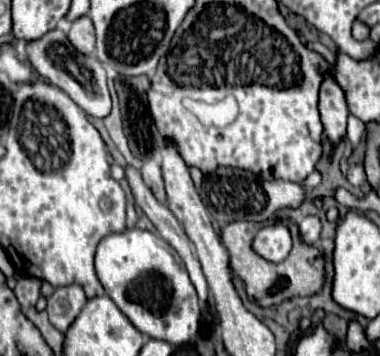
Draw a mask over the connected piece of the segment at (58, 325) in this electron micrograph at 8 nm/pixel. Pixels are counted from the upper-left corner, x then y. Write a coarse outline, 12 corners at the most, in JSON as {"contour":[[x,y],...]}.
{"contour":[[79,285],[47,299],[49,321],[65,333],[87,297]]}

